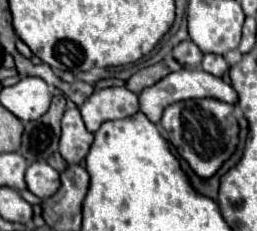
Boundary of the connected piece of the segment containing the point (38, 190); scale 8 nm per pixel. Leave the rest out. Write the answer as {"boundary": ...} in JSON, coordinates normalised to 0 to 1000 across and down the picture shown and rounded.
{"boundary":[[[128,701],[105,727],[97,779],[105,779],[105,814],[136,848],[152,848],[160,866],[206,848],[222,831],[222,814],[237,805],[230,797],[230,745],[214,727],[198,727],[183,701]]]}

